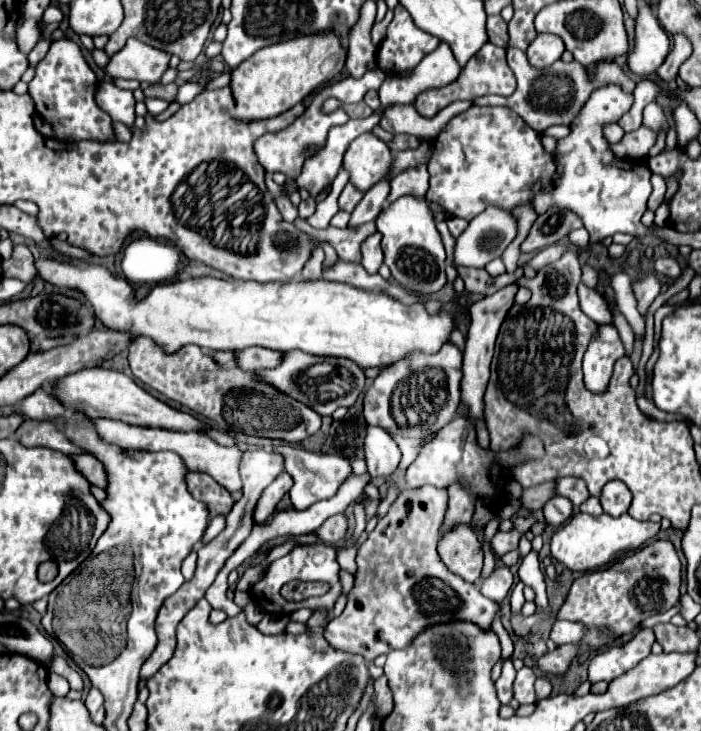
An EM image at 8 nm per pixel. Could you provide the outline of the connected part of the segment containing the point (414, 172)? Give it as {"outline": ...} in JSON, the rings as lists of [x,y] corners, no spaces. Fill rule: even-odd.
{"outline":[[[426,166],[410,168],[410,170],[402,172],[400,176],[396,176],[396,178],[390,182],[388,202],[398,200],[400,196],[424,198],[426,190],[428,190],[428,170],[426,170]]]}

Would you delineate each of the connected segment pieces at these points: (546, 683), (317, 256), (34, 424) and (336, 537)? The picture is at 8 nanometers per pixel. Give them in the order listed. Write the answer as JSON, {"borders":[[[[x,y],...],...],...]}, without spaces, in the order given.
{"borders":[[[[540,676],[540,678],[536,680],[536,696],[538,696],[538,700],[548,698],[550,692],[552,692],[552,684],[550,684],[550,680],[548,680],[546,676]]],[[[314,246],[310,259],[302,270],[304,280],[317,280],[322,274],[322,264],[325,259],[325,253],[320,246]]],[[[26,420],[24,424],[16,430],[16,438],[24,446],[43,446],[64,452],[64,454],[82,454],[82,448],[68,440],[64,432],[60,432],[56,426],[48,424],[48,421]]],[[[336,514],[330,516],[318,530],[316,536],[324,544],[340,544],[348,534],[348,516],[346,514]]]]}

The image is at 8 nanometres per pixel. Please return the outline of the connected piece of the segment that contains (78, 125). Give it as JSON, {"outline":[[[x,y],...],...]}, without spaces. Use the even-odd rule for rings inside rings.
{"outline":[[[66,38],[52,40],[48,54],[36,66],[36,74],[30,80],[30,84],[28,84],[28,92],[30,92],[30,96],[36,102],[36,112],[42,118],[46,118],[46,120],[52,122],[52,126],[54,126],[54,138],[66,140],[66,142],[70,142],[70,140],[72,142],[78,142],[78,140],[98,140],[98,142],[116,140],[112,118],[104,110],[100,110],[98,104],[96,104],[96,100],[94,100],[94,94],[96,94],[96,76],[90,70],[90,66],[86,64],[86,60],[82,58],[80,46],[76,42],[66,40]]]}

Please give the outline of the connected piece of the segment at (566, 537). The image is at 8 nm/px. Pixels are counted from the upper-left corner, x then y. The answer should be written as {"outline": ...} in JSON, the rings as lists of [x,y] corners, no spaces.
{"outline":[[[578,512],[554,532],[550,540],[550,550],[552,550],[552,558],[564,564],[568,570],[586,572],[586,570],[594,570],[612,562],[622,552],[638,550],[642,544],[652,540],[658,534],[658,530],[660,530],[660,524],[638,522],[628,514],[620,518],[612,518],[606,514],[590,516],[590,514]]]}

